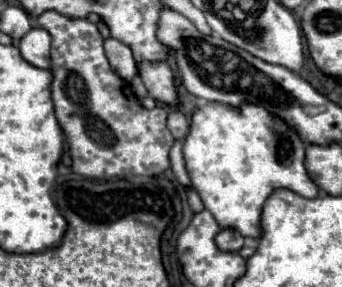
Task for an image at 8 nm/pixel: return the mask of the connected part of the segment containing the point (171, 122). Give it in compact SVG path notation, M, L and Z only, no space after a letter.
M174 110L174 112L168 114L168 130L172 132L174 138L184 140L184 136L188 132L188 122L186 122L186 116L180 110Z

